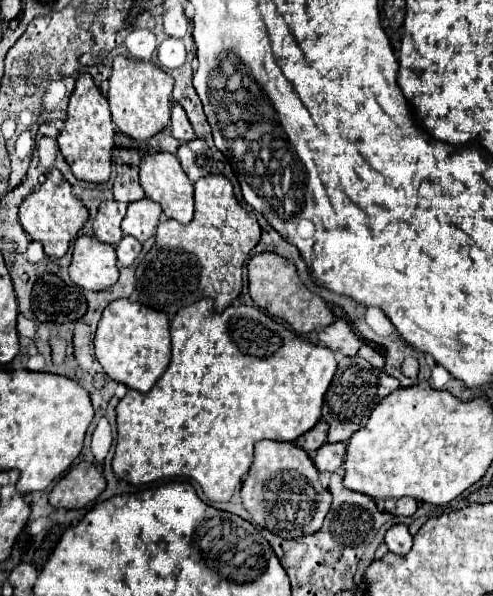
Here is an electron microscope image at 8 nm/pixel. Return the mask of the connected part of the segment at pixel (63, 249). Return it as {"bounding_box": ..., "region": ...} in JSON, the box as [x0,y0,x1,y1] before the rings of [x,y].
{"bounding_box":[19,169,89,259],"region":[[[51,169],[47,173],[47,181],[41,183],[39,189],[27,195],[19,205],[19,221],[23,229],[31,235],[33,241],[39,241],[43,245],[45,255],[51,259],[59,259],[67,253],[71,241],[77,237],[87,217],[89,217],[87,207],[71,193],[69,181],[57,169]]]}

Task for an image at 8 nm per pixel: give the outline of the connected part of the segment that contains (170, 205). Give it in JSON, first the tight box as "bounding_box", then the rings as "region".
{"bounding_box":[139,153,193,223],"region":[[[149,153],[141,161],[139,171],[139,183],[145,191],[145,195],[159,203],[163,213],[169,219],[175,219],[179,223],[189,223],[193,219],[193,183],[185,175],[185,171],[179,165],[179,159],[173,153]]]}

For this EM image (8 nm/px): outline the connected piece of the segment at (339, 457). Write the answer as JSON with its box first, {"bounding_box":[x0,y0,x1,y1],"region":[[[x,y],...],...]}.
{"bounding_box":[313,443,345,473],"region":[[[325,443],[313,457],[313,463],[319,471],[335,473],[345,459],[345,443]]]}

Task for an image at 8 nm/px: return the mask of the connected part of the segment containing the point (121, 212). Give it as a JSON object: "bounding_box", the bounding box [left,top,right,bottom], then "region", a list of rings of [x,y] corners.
{"bounding_box":[93,201,127,245],"region":[[[105,201],[99,205],[99,213],[93,221],[93,231],[99,241],[117,245],[123,239],[121,231],[121,221],[125,217],[127,205],[119,201]]]}

